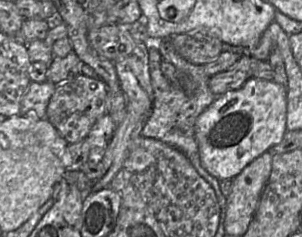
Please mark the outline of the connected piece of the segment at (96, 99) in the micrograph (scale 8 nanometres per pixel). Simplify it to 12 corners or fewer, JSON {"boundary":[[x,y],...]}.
{"boundary":[[79,74],[56,85],[46,119],[68,142],[106,114],[107,85]]}

